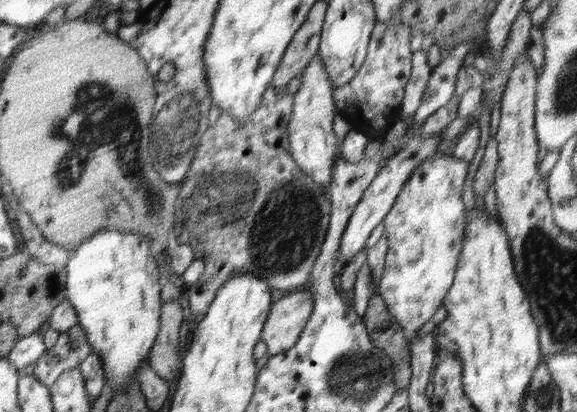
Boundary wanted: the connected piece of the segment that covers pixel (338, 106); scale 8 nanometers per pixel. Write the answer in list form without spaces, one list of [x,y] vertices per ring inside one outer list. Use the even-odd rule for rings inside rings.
[[[400,19],[376,22],[364,64],[347,84],[334,88],[335,111],[348,121],[352,130],[365,133],[369,138],[382,136],[400,120],[404,87],[410,79],[413,51],[410,49],[411,31]]]

